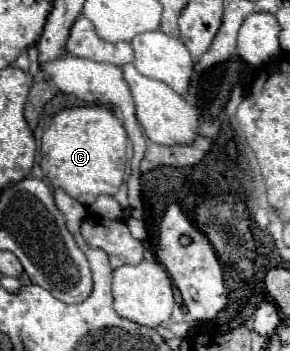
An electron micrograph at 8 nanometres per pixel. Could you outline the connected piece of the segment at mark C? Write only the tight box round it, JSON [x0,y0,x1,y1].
[41,107,127,205]

